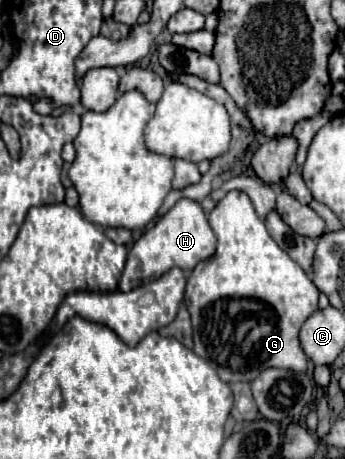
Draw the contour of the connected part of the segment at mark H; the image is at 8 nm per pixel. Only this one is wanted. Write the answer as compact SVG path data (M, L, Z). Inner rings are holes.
M181 198L165 216L159 218L155 228L147 230L135 242L135 246L131 248L131 252L127 256L125 272L119 282L119 290L129 292L135 286L135 282L141 282L143 278L147 278L147 282L155 280L161 274L169 272L173 266L177 266L181 270L193 270L199 262L213 256L215 244L217 244L217 238L205 218L203 208L193 200Z

